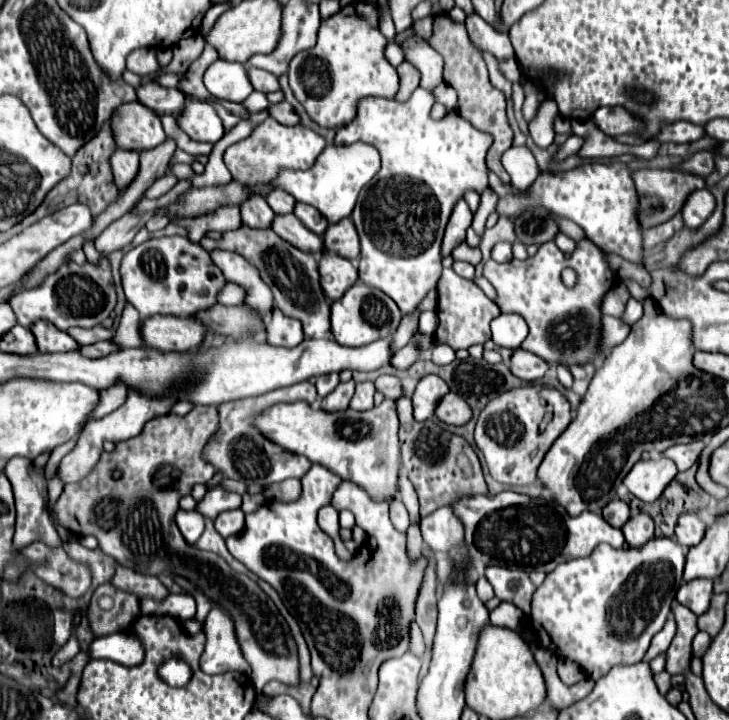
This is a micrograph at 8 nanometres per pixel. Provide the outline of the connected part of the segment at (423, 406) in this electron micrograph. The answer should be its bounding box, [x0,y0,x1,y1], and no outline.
[412,375,448,421]

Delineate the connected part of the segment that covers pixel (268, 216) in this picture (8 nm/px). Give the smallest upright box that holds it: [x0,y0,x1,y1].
[240,197,274,229]

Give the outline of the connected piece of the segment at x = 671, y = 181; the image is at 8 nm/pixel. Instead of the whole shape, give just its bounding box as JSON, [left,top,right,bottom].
[632,169,706,229]

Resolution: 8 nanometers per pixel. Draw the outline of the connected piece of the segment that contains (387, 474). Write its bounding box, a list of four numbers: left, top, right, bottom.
[252,399,400,499]

